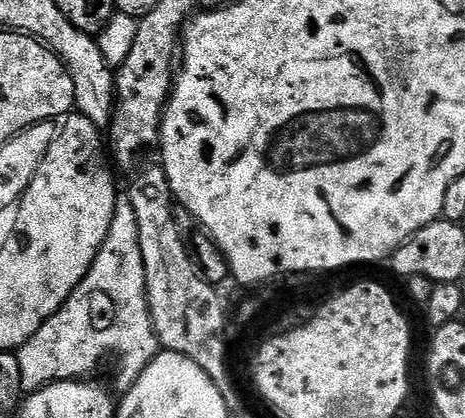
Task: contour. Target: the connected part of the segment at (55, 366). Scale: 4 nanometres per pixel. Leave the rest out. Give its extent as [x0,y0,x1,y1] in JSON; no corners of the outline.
[16,195,159,394]

